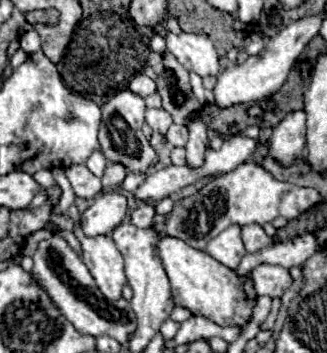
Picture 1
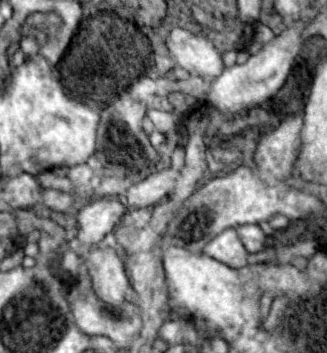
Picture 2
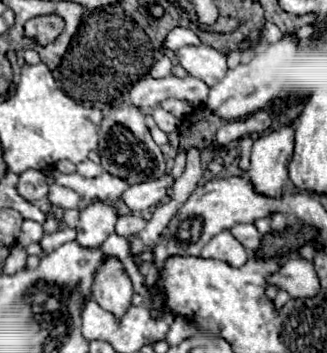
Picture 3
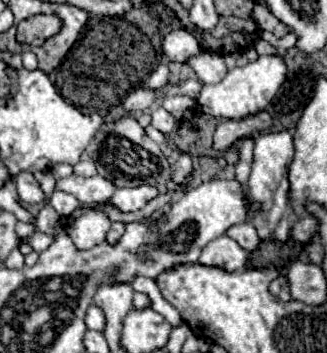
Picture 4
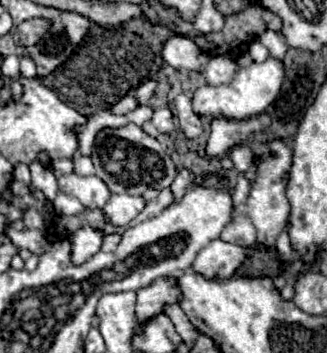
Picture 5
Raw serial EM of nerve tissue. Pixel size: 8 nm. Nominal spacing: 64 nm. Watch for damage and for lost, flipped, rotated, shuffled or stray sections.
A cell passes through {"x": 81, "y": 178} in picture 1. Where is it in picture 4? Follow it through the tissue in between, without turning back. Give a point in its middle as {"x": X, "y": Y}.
{"x": 83, "y": 169}

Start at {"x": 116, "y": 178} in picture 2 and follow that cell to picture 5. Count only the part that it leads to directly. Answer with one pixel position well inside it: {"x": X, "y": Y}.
{"x": 91, "y": 191}

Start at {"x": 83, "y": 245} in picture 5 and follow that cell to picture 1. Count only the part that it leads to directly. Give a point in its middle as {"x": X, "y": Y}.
{"x": 110, "y": 209}

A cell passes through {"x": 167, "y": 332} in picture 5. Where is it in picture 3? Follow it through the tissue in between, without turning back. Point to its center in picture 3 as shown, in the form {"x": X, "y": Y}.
{"x": 129, "y": 335}

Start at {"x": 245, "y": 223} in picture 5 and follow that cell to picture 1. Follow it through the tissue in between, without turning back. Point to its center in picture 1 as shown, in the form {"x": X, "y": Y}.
{"x": 255, "y": 239}

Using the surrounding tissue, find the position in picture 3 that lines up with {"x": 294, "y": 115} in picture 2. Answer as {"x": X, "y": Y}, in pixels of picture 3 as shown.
{"x": 293, "y": 116}

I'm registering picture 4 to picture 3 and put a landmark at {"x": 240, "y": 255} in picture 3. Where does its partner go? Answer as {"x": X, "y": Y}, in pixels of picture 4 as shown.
{"x": 241, "y": 257}

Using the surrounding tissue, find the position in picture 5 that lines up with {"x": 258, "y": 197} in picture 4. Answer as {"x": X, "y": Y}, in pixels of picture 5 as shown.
{"x": 261, "y": 199}

